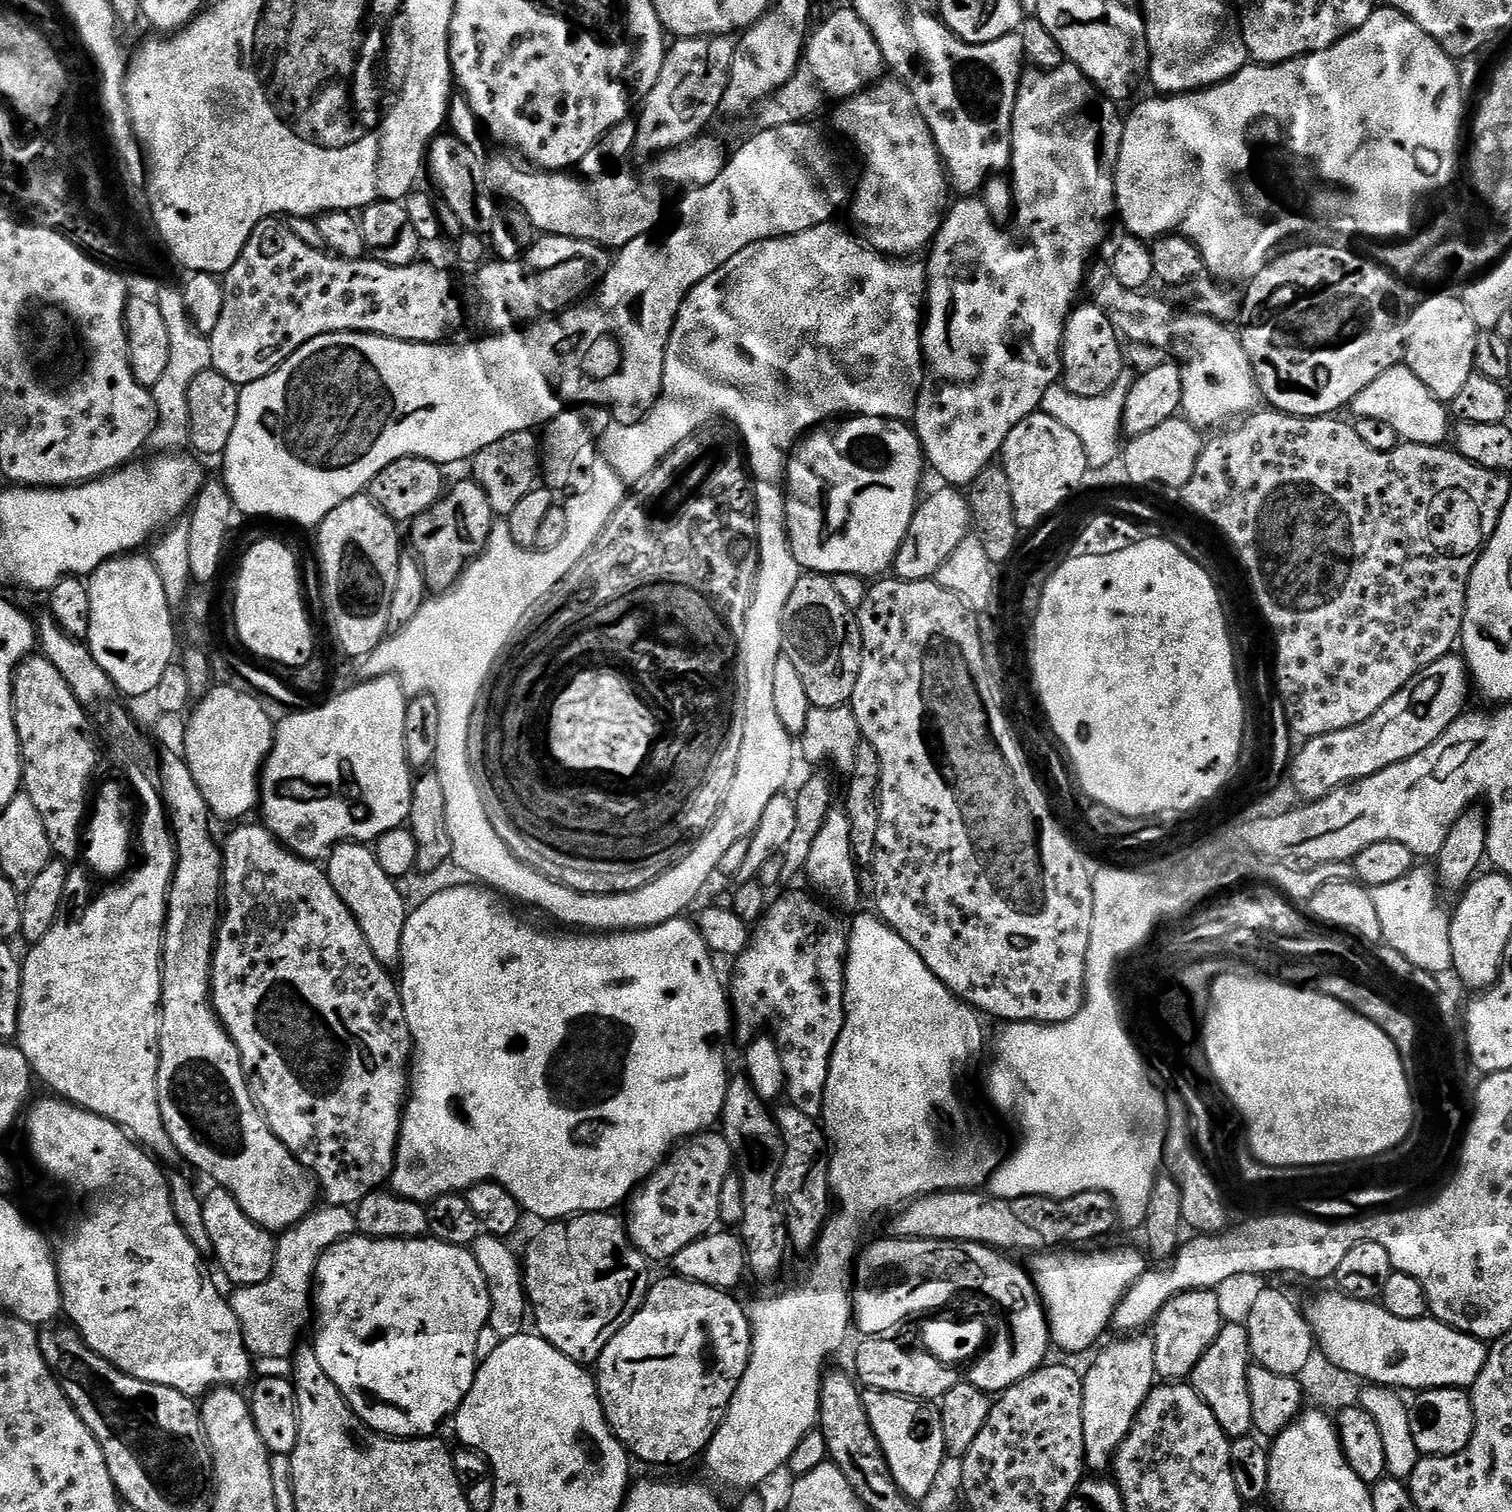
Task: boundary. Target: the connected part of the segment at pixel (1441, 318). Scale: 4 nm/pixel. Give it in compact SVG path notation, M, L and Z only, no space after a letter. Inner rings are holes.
M1432 296L1409 311L1404 325L1404 359L1409 370L1441 402L1458 398L1466 378L1475 369L1474 346L1478 329L1463 299L1456 296Z

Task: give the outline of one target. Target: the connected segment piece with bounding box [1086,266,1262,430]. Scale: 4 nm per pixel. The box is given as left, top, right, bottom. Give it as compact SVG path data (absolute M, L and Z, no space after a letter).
M1093 267L1087 273L1086 284L1090 289L1092 287L1091 299L1110 318L1110 322L1115 326L1117 333L1125 341L1133 344L1149 344L1155 348L1170 350L1174 355L1175 363L1179 364L1184 377L1184 389L1182 390L1182 402L1180 403L1180 412L1183 419L1189 420L1195 428L1207 430L1215 424L1224 424L1227 420L1232 420L1235 416L1239 418L1247 417L1249 414L1257 411L1261 403L1260 387L1256 384L1256 375L1252 369L1250 358L1242 346L1239 335L1231 332L1226 325L1207 314L1198 316L1190 312L1175 312L1164 300L1159 300L1156 296L1144 296L1143 291L1135 288L1122 286L1118 278L1112 275L1111 267L1104 268Z

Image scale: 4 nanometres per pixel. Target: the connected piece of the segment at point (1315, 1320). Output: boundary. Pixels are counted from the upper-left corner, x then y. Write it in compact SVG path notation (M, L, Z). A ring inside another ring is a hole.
M1339 1290L1331 1291L1322 1293L1309 1308L1305 1307L1304 1317L1326 1358L1356 1380L1393 1390L1468 1390L1478 1374L1482 1374L1489 1349L1485 1341L1454 1330L1435 1318L1394 1318L1394 1314L1379 1302L1350 1298Z

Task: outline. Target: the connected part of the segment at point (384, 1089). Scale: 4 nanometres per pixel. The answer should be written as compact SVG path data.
M241 823L225 840L222 840L222 855L224 857L224 867L222 869L222 915L218 920L216 929L216 946L212 950L212 967L210 969L210 999L212 1008L216 1011L216 1017L219 1018L221 1024L224 1025L228 1032L229 1038L238 1054L240 1055L240 1065L244 1068L244 1076L248 1080L248 1091L252 1093L256 1106L264 1116L264 1121L270 1126L270 1130L277 1138L284 1143L286 1150L290 1150L290 1154L303 1168L308 1169L309 1173L318 1181L319 1191L322 1193L329 1205L332 1206L355 1206L359 1204L362 1198L366 1198L366 1194L377 1191L381 1186L389 1183L392 1168L396 1164L396 1143L400 1140L400 1122L404 1105L406 1103L406 1093L410 1088L410 1057L413 1055L412 1035L410 1034L410 1026L406 1022L406 1014L402 1006L402 998L397 981L394 979L393 973L387 968L383 968L378 962L378 958L374 958L374 953L370 950L370 945L366 943L366 937L362 934L362 926L358 926L358 922L354 918L354 914L350 914L350 910L346 906L346 902L342 902L342 898L338 898L338 890L334 890L334 886L330 886L330 878L327 871L319 863L304 860L300 856L289 852L280 839L263 823L248 824Z

